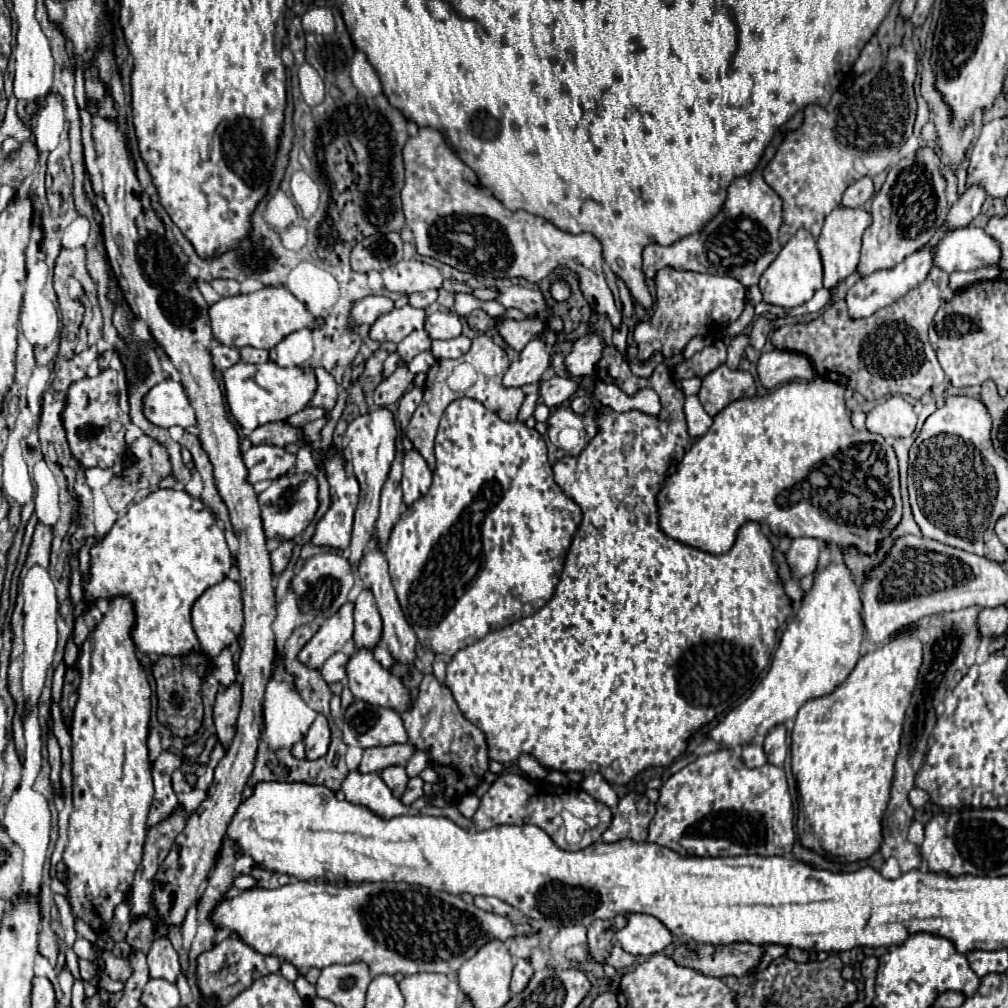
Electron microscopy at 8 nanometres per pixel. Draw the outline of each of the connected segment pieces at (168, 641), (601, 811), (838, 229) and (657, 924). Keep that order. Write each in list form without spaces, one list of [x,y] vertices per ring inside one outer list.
[[[158,488],[150,492],[140,502],[134,502],[122,518],[118,518],[112,530],[96,546],[92,546],[90,556],[90,578],[84,582],[86,598],[98,600],[102,596],[108,600],[116,594],[130,596],[136,612],[134,644],[140,652],[154,656],[184,656],[200,650],[200,642],[190,620],[192,606],[206,588],[222,582],[232,568],[224,530],[200,498],[192,498],[188,492],[172,488]]]
[[[504,774],[500,778],[496,778],[492,782],[492,786],[488,788],[488,792],[480,798],[480,806],[472,818],[474,830],[488,830],[492,826],[498,824],[534,824],[538,828],[542,828],[556,846],[560,846],[562,850],[582,850],[590,844],[594,844],[596,840],[600,840],[602,832],[610,826],[612,822],[612,812],[606,804],[600,804],[596,800],[590,800],[590,808],[596,808],[596,814],[600,818],[598,826],[592,828],[580,844],[568,844],[564,840],[564,824],[562,824],[562,816],[560,812],[566,808],[566,800],[570,798],[570,790],[562,788],[562,786],[554,786],[548,780],[532,780],[532,778],[524,778],[520,774]]]
[[[844,206],[834,208],[824,222],[822,234],[818,238],[818,252],[822,256],[822,266],[824,266],[824,288],[832,290],[836,288],[838,282],[846,280],[850,274],[854,274],[854,270],[858,268],[860,262],[860,246],[862,246],[862,234],[864,230],[870,226],[872,218],[868,212],[864,212],[862,208],[858,210],[850,210]]]
[[[628,914],[628,922],[616,932],[616,940],[628,954],[652,956],[672,944],[672,934],[662,922],[648,914]]]

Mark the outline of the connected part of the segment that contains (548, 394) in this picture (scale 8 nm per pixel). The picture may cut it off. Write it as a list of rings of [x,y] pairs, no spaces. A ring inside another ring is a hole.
[[[552,376],[544,382],[540,382],[540,402],[544,402],[550,408],[556,408],[570,400],[578,390],[578,382],[572,378],[560,378]]]

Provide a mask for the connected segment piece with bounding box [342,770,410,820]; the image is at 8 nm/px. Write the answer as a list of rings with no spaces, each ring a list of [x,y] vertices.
[[[352,770],[342,782],[342,792],[346,794],[348,802],[366,806],[384,820],[408,814],[410,810],[410,806],[392,796],[380,774],[358,774],[358,770]]]

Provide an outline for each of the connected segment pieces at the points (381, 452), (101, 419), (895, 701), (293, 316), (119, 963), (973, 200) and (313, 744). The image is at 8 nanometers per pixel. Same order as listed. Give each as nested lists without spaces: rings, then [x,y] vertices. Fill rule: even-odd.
[[[378,408],[374,412],[368,412],[364,416],[358,416],[352,420],[346,428],[348,436],[348,452],[350,460],[354,466],[356,480],[360,484],[360,502],[356,508],[354,516],[354,530],[352,530],[352,542],[350,542],[350,564],[356,564],[358,558],[362,558],[364,550],[368,548],[372,540],[372,532],[378,520],[378,506],[380,506],[380,490],[386,482],[390,464],[396,454],[396,438],[398,438],[398,428],[394,422],[394,414],[388,408]]]
[[[106,368],[96,378],[84,378],[80,382],[74,382],[68,390],[62,422],[66,426],[70,450],[74,458],[80,462],[80,466],[110,468],[124,448],[124,432],[128,422],[128,414],[124,414],[118,406],[118,372]],[[112,422],[120,422],[122,428],[118,432],[110,430]]]
[[[914,634],[892,638],[890,642],[878,646],[874,652],[864,654],[858,660],[856,668],[852,670],[852,674],[846,678],[846,682],[842,682],[832,694],[822,696],[822,698],[812,698],[798,710],[796,724],[794,724],[794,730],[792,730],[790,750],[792,750],[792,772],[798,780],[798,792],[800,792],[798,834],[800,834],[800,840],[806,848],[816,850],[818,854],[824,854],[824,856],[836,856],[844,862],[866,860],[880,848],[880,844],[882,844],[882,816],[884,816],[888,800],[890,800],[890,784],[892,784],[892,776],[894,776],[894,762],[896,762],[900,750],[900,734],[902,734],[904,714],[906,714],[906,708],[910,706],[910,698],[912,698],[912,692],[914,692],[916,682],[918,682],[918,672],[920,672],[920,666],[922,666],[922,652],[924,652],[924,644]]]
[[[270,286],[262,288],[254,294],[240,294],[232,298],[224,298],[216,302],[210,310],[210,324],[214,338],[218,338],[226,346],[254,346],[254,348],[266,348],[272,350],[278,346],[288,334],[308,328],[308,330],[318,330],[324,326],[324,318],[314,316],[304,302],[300,302],[290,290],[284,286]]]
[[[102,950],[105,973],[113,980],[125,982],[132,974],[128,959],[116,957],[112,951]]]
[[[972,184],[966,194],[950,208],[948,212],[948,228],[954,230],[954,228],[962,228],[966,224],[972,222],[972,218],[980,212],[982,204],[986,200],[986,190],[980,186],[980,184]]]
[[[318,714],[314,724],[310,726],[310,730],[304,738],[304,746],[306,746],[308,760],[318,760],[326,754],[326,750],[330,746],[330,728],[328,728],[328,720],[324,714]]]

